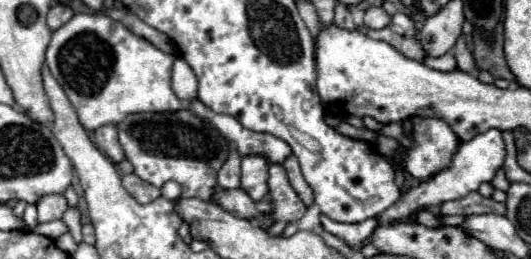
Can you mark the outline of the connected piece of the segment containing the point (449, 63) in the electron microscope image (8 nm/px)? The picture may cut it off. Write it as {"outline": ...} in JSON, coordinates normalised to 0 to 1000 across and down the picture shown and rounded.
{"outline":[[[838,205],[838,212],[831,212],[831,220],[812,220],[812,212],[804,212],[804,220],[797,228],[797,243],[800,243],[804,259],[812,259],[812,266],[823,266],[823,274],[853,274],[853,266],[861,266],[861,259],[857,259],[857,220],[853,220],[849,205]]]}

